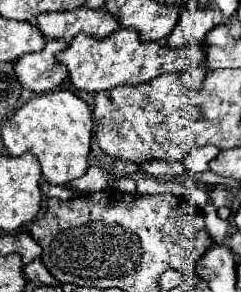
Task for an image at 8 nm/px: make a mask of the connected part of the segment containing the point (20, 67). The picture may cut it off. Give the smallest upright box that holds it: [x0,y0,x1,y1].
[16,40,68,92]

